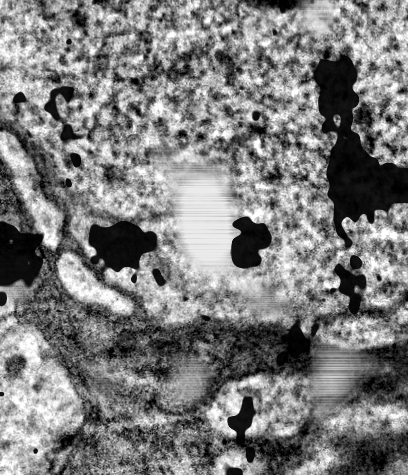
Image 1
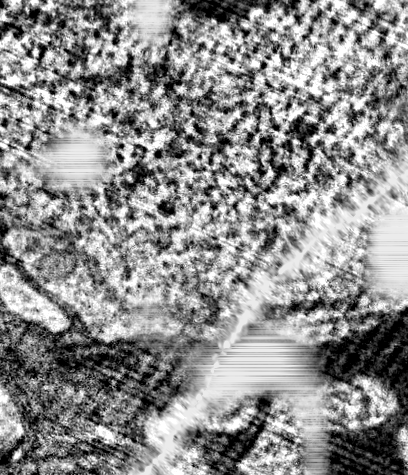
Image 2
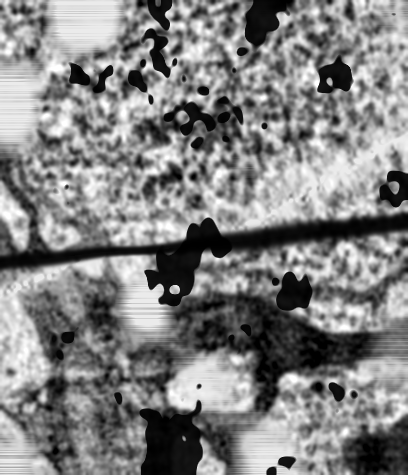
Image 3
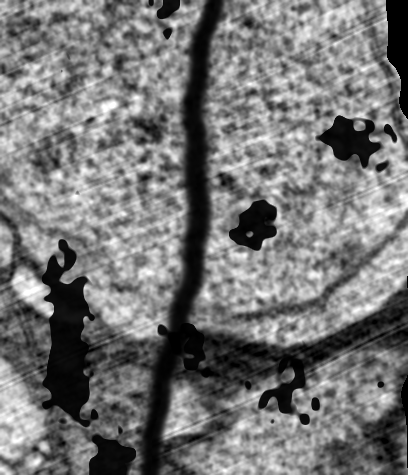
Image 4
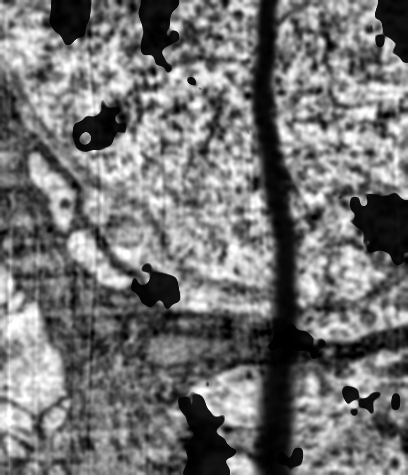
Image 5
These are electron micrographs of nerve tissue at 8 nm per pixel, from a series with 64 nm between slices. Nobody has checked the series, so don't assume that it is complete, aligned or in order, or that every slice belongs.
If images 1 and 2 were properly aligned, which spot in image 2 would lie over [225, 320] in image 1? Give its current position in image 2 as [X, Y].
[165, 332]

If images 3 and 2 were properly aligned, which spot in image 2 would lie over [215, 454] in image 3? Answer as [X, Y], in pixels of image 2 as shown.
[205, 474]

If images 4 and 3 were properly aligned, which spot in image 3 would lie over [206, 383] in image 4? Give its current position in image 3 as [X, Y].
[250, 358]

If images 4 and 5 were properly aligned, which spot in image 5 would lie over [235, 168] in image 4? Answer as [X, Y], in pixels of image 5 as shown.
[293, 161]

